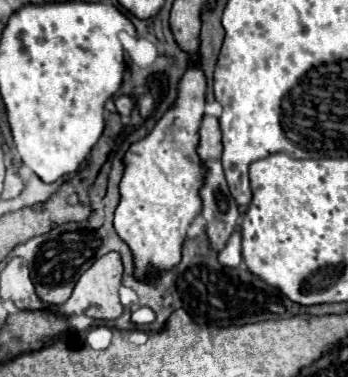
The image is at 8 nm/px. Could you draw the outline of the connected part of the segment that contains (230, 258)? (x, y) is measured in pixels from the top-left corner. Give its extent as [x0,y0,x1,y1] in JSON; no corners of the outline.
[219,229,241,267]

